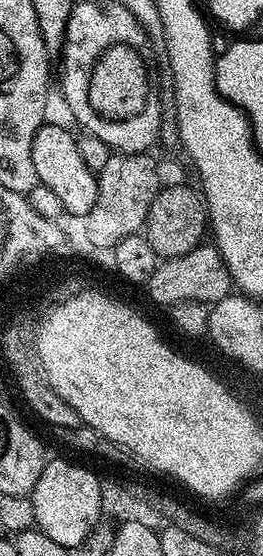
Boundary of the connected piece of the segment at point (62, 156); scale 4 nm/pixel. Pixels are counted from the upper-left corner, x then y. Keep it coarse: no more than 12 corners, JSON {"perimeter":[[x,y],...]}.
{"perimeter":[[45,124],[33,136],[33,168],[68,215],[97,204],[99,179],[80,139]]}

